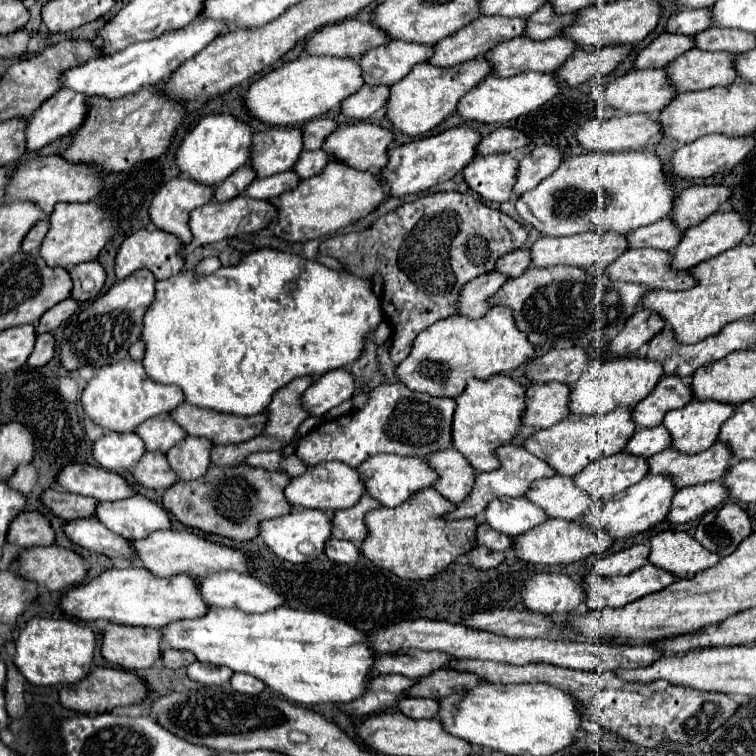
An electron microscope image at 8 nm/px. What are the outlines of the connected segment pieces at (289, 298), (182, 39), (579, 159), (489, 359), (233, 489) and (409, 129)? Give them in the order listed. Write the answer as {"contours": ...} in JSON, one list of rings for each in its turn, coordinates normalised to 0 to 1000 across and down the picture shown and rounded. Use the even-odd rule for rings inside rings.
{"contours":[[[[349,328],[349,331],[339,331],[339,333],[328,336],[312,352],[291,354],[286,362],[278,362],[278,365],[259,365],[257,357],[241,357],[238,362],[222,368],[222,370],[206,373],[204,402],[196,407],[196,413],[190,418],[188,447],[193,452],[193,468],[190,468],[188,479],[190,479],[193,495],[201,503],[238,511],[246,521],[246,532],[251,532],[251,534],[259,534],[265,540],[278,540],[286,545],[312,548],[312,550],[333,550],[333,548],[352,545],[354,534],[360,532],[362,519],[376,513],[384,503],[389,503],[394,497],[426,497],[437,489],[452,487],[458,481],[468,481],[479,471],[481,458],[484,458],[487,447],[492,444],[492,439],[505,426],[508,426],[508,413],[505,413],[503,394],[495,389],[495,384],[484,368],[466,365],[455,357],[437,357],[415,344],[405,344],[405,341],[392,339],[392,336]]],[[[262,24],[254,32],[217,42],[212,50],[201,50],[196,56],[175,58],[148,74],[138,77],[122,77],[101,90],[93,90],[85,98],[82,116],[93,116],[98,122],[108,122],[116,127],[140,127],[140,130],[159,130],[167,124],[175,124],[196,111],[220,108],[225,98],[243,85],[246,79],[257,77],[265,66],[270,66],[283,50],[288,50],[302,37],[302,29],[296,26],[280,26],[280,24]]],[[[828,198],[828,201],[775,201],[775,204],[765,204],[765,206],[757,206],[757,209],[749,209],[746,214],[743,214],[743,220],[735,225],[735,228],[730,228],[730,233],[725,233],[725,235],[720,235],[709,249],[704,249],[704,254],[693,254],[693,259],[688,259],[685,265],[683,265],[683,278],[685,278],[685,283],[698,294],[698,296],[704,296],[712,307],[717,307],[717,312],[725,312],[725,310],[720,310],[720,307],[746,307],[743,312],[757,312],[757,310],[770,310],[770,307],[836,307],[836,304],[841,304],[841,302],[847,302],[847,299],[857,299],[857,296],[865,296],[865,294],[870,294],[870,291],[876,291],[876,288],[881,288],[884,283],[886,283],[886,278],[889,278],[889,272],[892,272],[892,262],[894,262],[894,249],[889,246],[889,241],[886,241],[886,235],[884,235],[884,230],[878,228],[878,217],[876,217],[876,212],[865,204],[865,201],[849,201],[849,198]]],[[[653,405],[643,418],[627,423],[619,418],[595,418],[569,434],[563,434],[534,476],[524,495],[550,519],[566,519],[571,524],[603,526],[614,519],[619,500],[646,503],[653,495],[675,492],[706,474],[709,460],[698,452],[698,444],[683,434],[675,407]],[[574,495],[574,500],[563,497]]],[[[325,614],[278,616],[272,630],[254,638],[233,638],[214,659],[214,669],[241,693],[275,706],[288,706],[312,717],[331,717],[344,706],[344,690],[386,677],[376,646],[386,632],[376,622],[349,622]]],[[[643,77],[622,79],[608,87],[574,87],[574,85],[553,85],[545,90],[540,101],[534,101],[524,114],[519,114],[516,135],[511,140],[511,156],[519,161],[519,167],[534,177],[556,180],[577,169],[582,161],[587,161],[595,151],[603,148],[606,135],[611,127],[616,127],[624,116],[630,116],[643,101],[651,98],[651,87]]]]}

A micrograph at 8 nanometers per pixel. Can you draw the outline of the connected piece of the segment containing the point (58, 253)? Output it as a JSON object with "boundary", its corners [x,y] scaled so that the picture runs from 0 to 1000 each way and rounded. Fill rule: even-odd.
{"boundary":[[[127,267],[74,270],[74,275],[66,286],[66,304],[63,304],[63,312],[58,315],[53,336],[69,352],[95,354],[106,347],[127,344],[132,331],[140,323],[146,323],[156,310],[159,310],[156,291],[151,291],[151,286]]]}

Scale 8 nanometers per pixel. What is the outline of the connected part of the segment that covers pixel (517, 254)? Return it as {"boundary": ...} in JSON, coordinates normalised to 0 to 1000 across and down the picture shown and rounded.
{"boundary":[[[698,328],[680,331],[680,333],[675,333],[672,339],[664,339],[656,347],[656,357],[667,360],[667,362],[672,362],[677,368],[690,365],[690,360],[696,360],[701,352],[704,352],[704,339],[701,339]]]}

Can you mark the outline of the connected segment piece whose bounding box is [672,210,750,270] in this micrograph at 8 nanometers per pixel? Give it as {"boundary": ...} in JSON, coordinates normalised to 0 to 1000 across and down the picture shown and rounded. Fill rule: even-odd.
{"boundary":[[[960,278],[960,280],[947,280],[942,283],[937,291],[931,291],[931,296],[923,296],[921,302],[907,304],[905,317],[897,323],[892,341],[889,341],[889,352],[899,354],[899,357],[913,357],[918,352],[923,352],[931,344],[939,344],[966,328],[971,328],[974,323],[981,320],[981,315],[992,307],[992,291],[987,291],[979,280],[974,278]]]}

